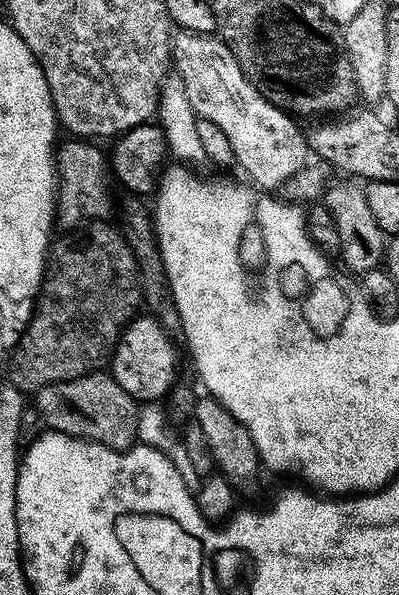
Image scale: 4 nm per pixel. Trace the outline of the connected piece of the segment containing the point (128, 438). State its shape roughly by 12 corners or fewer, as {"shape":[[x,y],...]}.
{"shape":[[108,372],[48,384],[55,434],[128,450],[139,403]]}

